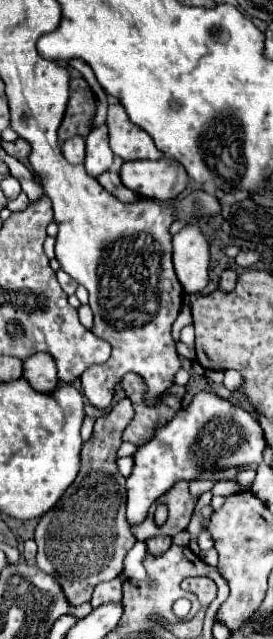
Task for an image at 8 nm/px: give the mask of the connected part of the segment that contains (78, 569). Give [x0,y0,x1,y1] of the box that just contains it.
[35,398,137,608]

